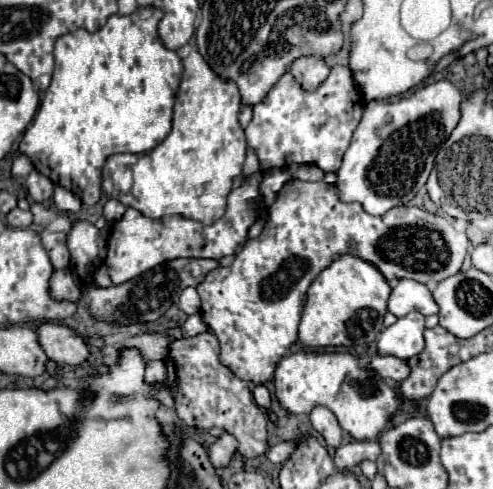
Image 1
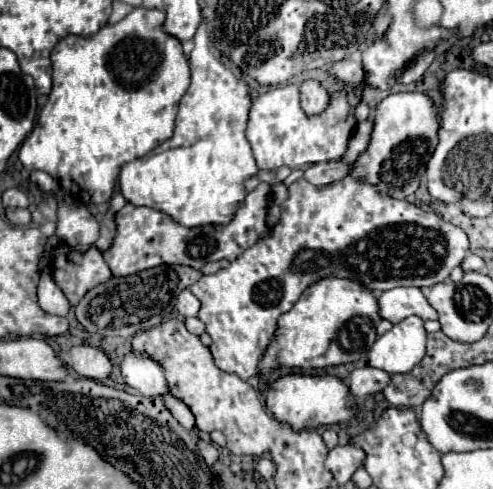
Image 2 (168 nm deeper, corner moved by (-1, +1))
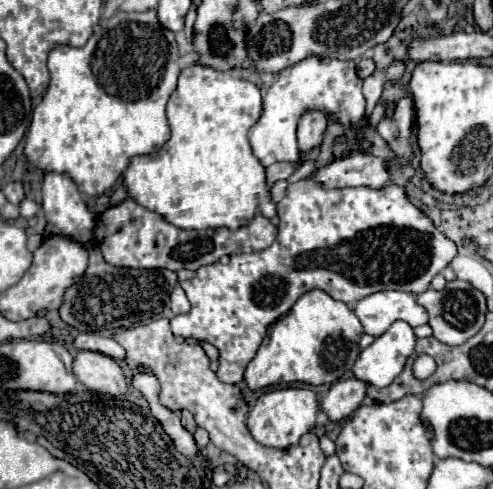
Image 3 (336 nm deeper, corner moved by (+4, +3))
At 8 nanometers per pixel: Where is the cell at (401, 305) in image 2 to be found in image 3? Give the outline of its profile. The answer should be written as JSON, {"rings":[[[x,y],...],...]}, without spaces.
{"rings":[[[378,291],[354,305],[354,311],[364,327],[364,333],[382,335],[394,321],[402,319],[412,327],[428,323],[426,309],[408,291]]]}

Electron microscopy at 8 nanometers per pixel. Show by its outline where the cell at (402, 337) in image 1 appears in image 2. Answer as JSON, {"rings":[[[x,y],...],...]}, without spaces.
{"rings":[[[407,317],[397,323],[385,335],[377,337],[373,347],[369,349],[369,367],[381,369],[389,375],[409,373],[425,355],[427,331],[423,321]]]}

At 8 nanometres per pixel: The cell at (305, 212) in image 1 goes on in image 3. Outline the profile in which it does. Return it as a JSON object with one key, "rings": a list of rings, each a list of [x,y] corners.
{"rings":[[[302,179],[288,185],[288,193],[280,203],[276,203],[276,209],[280,217],[278,237],[268,249],[248,255],[232,255],[226,265],[204,265],[196,271],[194,279],[180,283],[192,303],[192,309],[170,321],[172,333],[176,337],[192,337],[196,341],[206,339],[212,343],[220,351],[220,367],[216,373],[224,383],[240,383],[244,379],[244,369],[256,355],[268,325],[288,313],[296,299],[306,291],[322,289],[330,297],[348,305],[384,289],[400,289],[418,295],[430,287],[432,277],[440,273],[458,253],[456,243],[448,239],[426,213],[414,207],[406,197],[404,187],[396,183],[382,189],[324,189],[312,179]]]}

